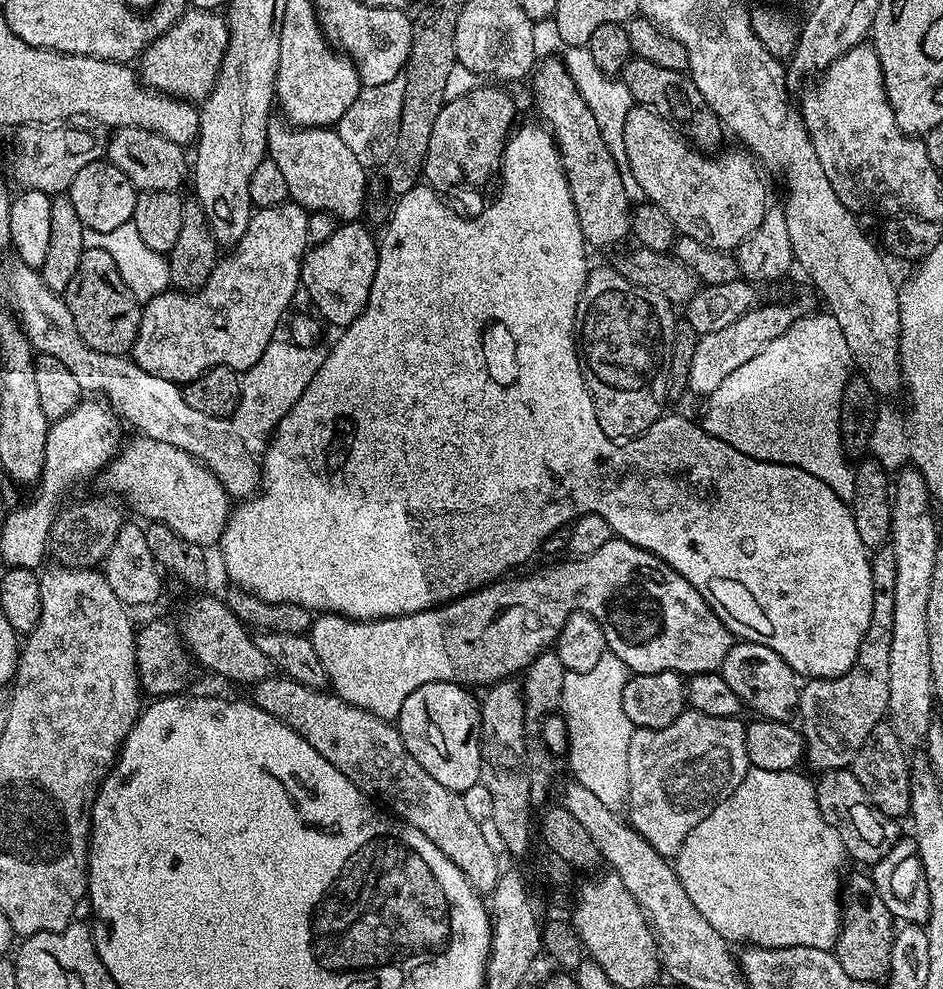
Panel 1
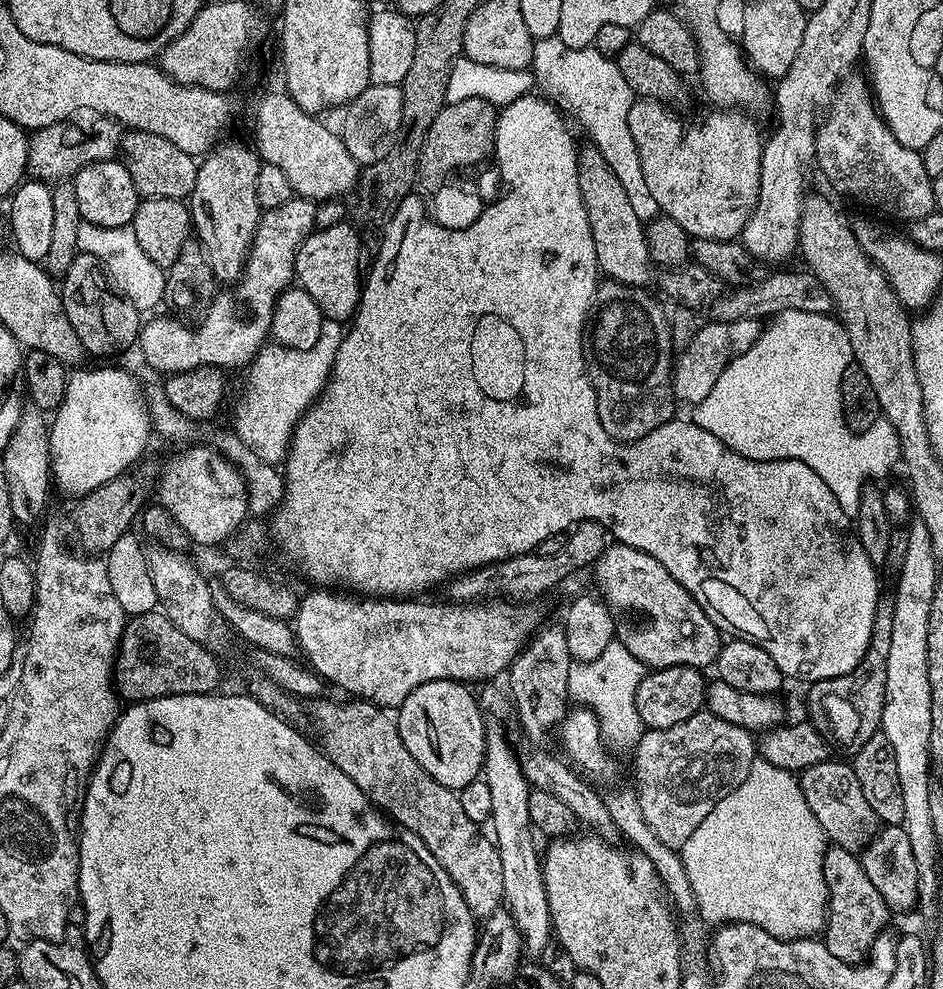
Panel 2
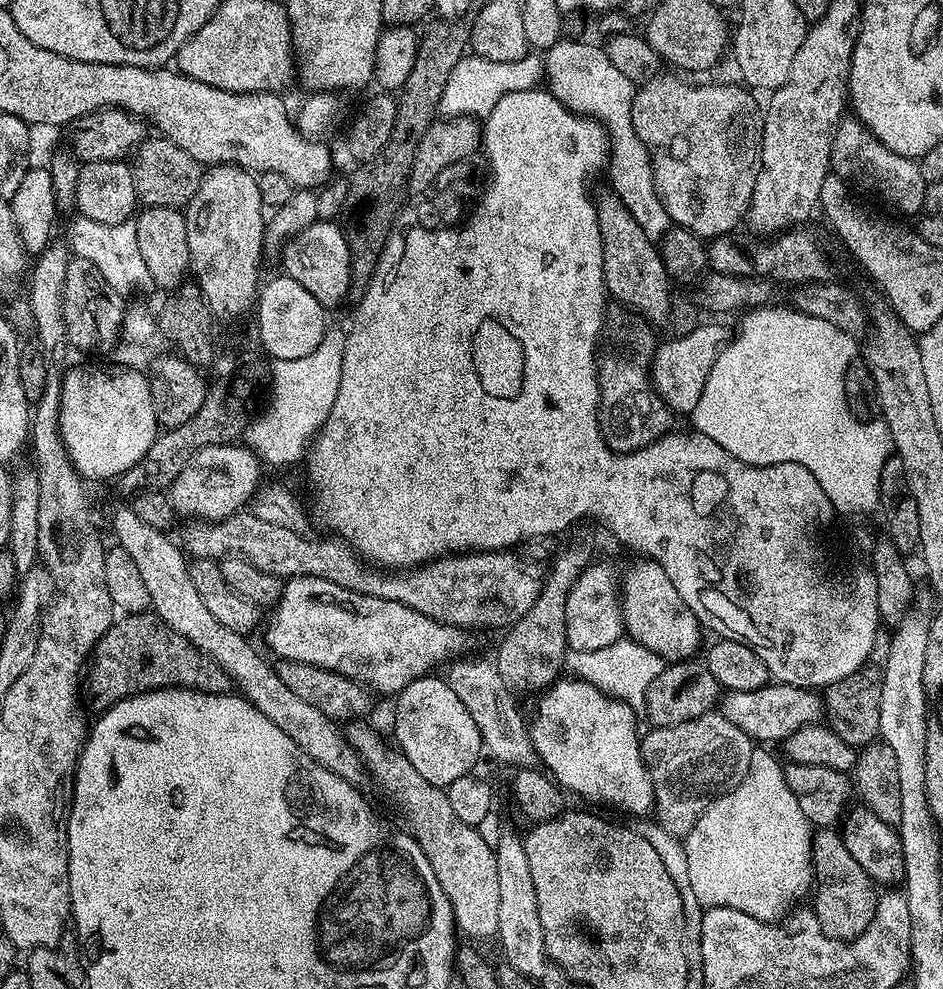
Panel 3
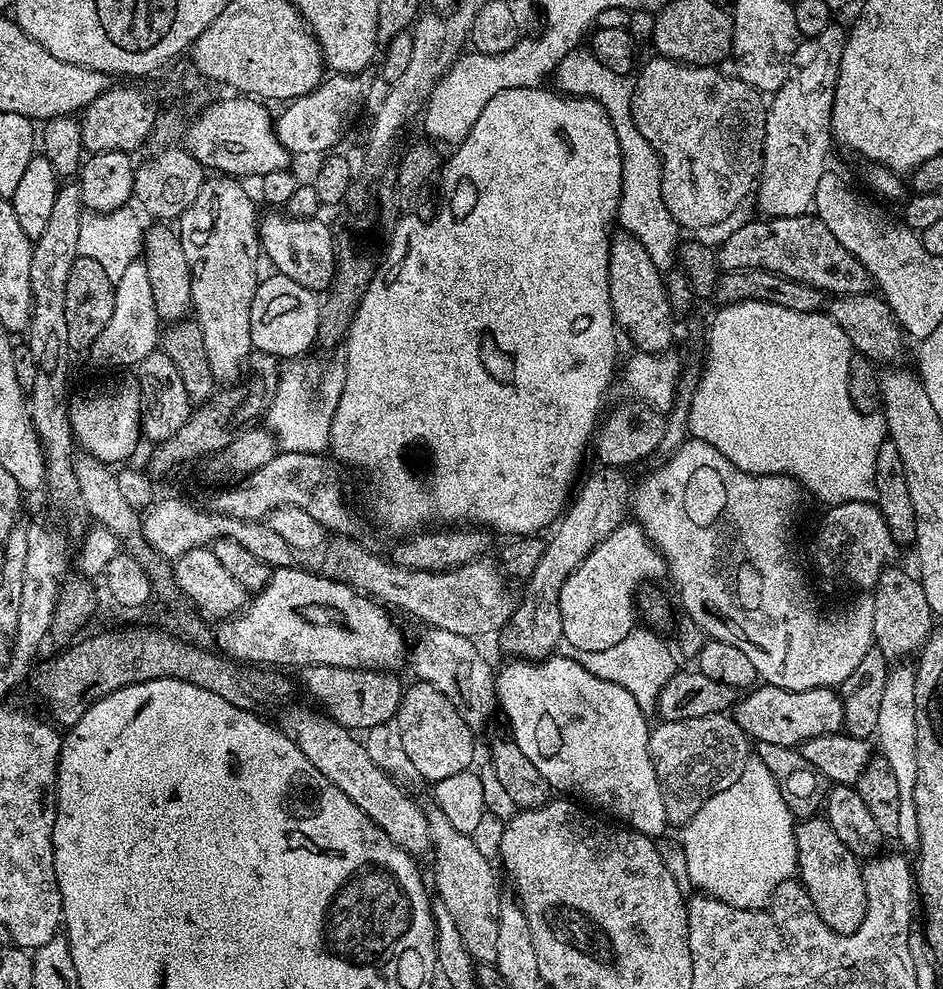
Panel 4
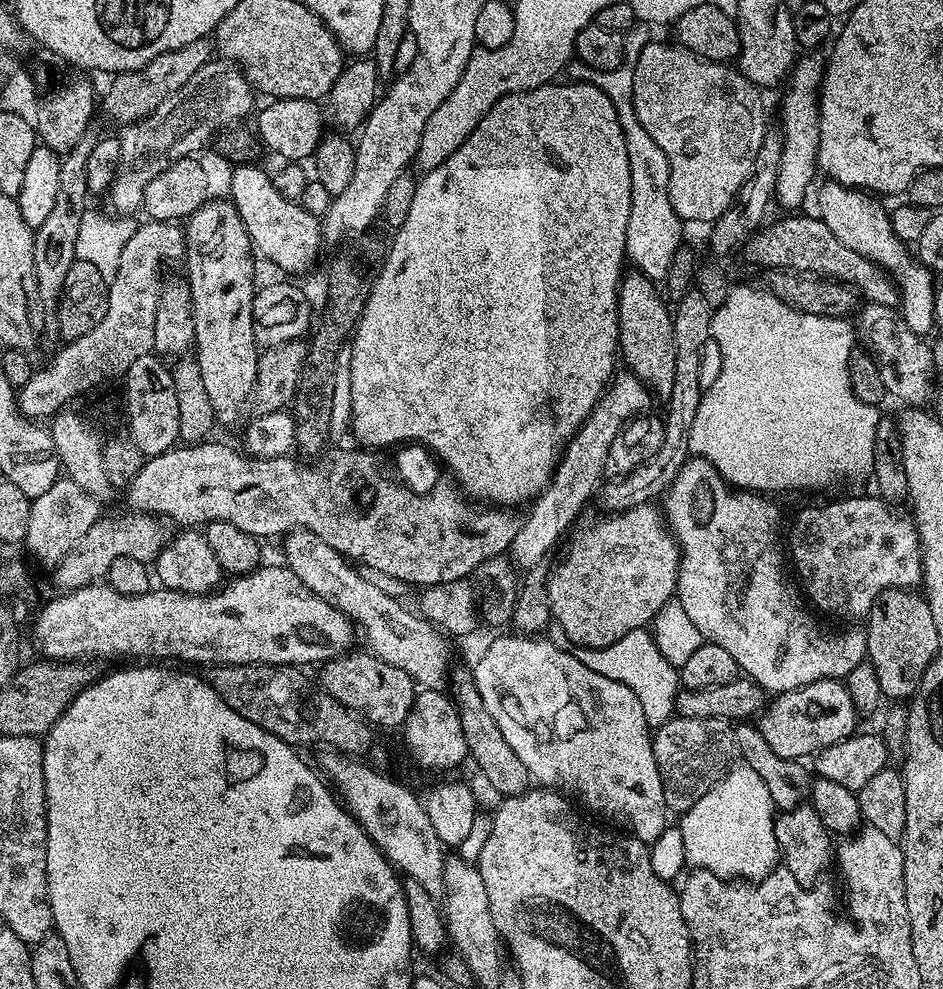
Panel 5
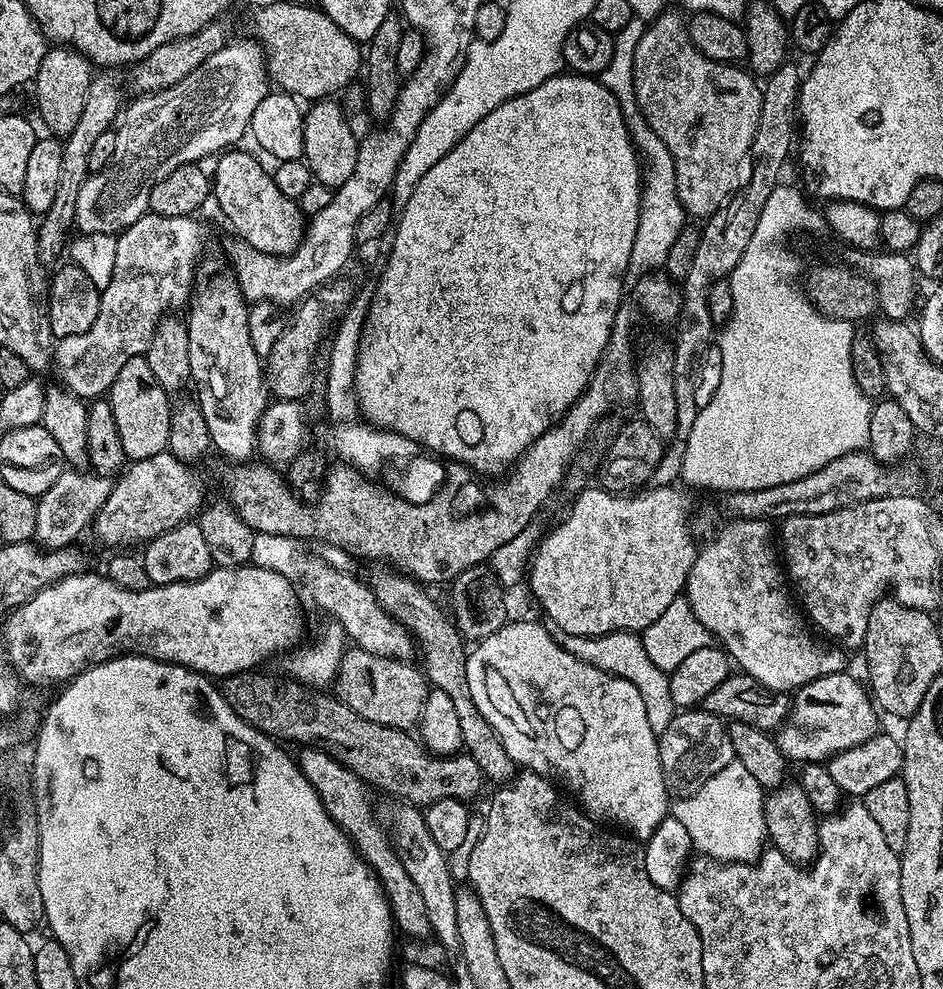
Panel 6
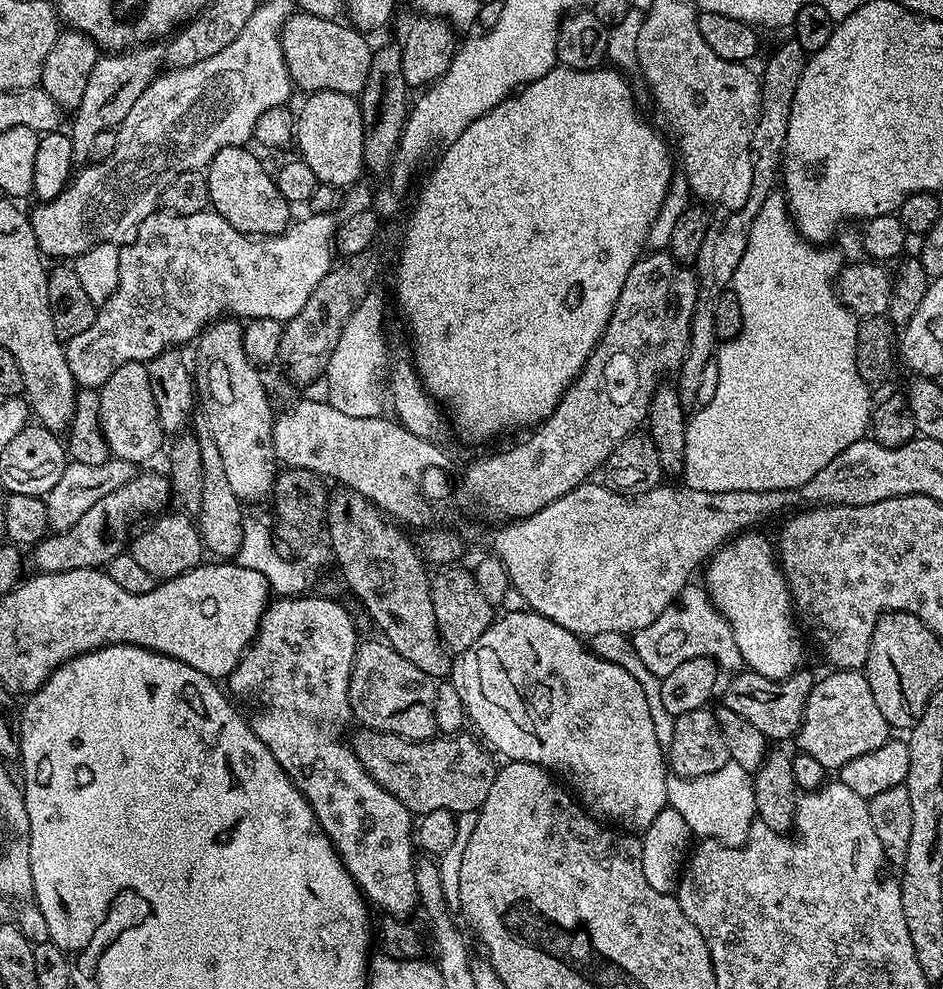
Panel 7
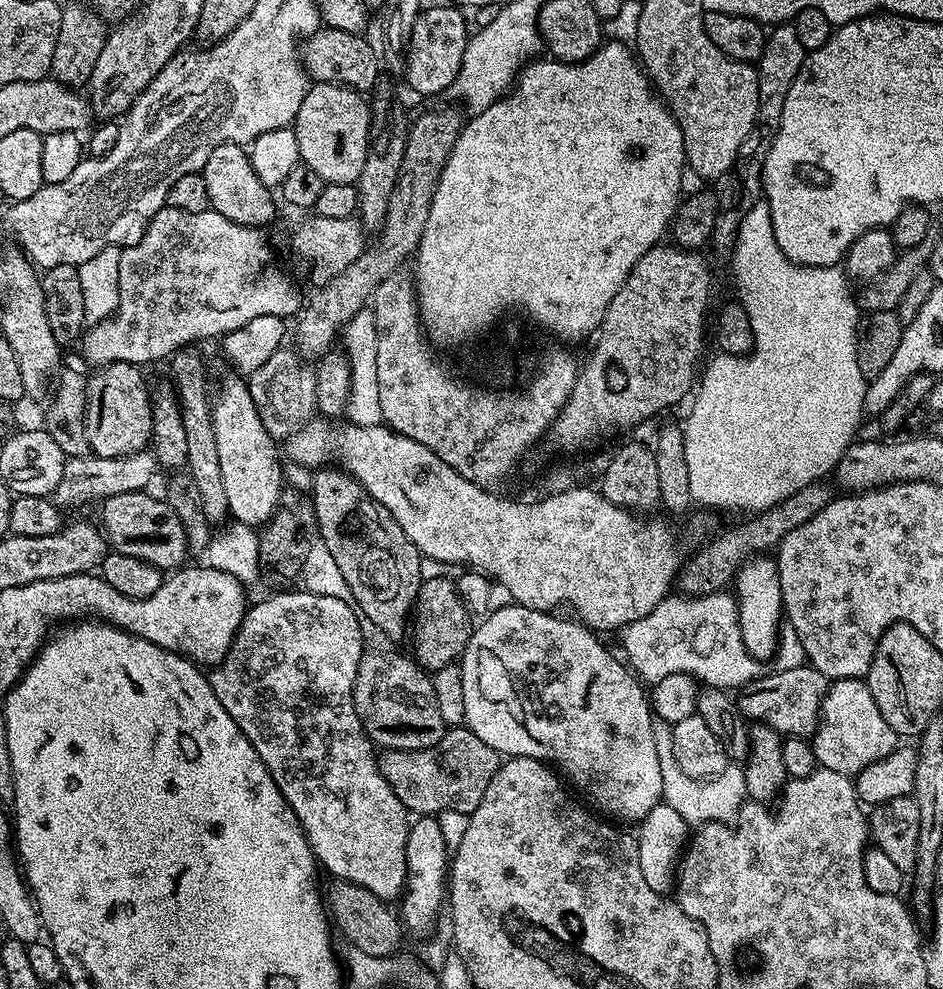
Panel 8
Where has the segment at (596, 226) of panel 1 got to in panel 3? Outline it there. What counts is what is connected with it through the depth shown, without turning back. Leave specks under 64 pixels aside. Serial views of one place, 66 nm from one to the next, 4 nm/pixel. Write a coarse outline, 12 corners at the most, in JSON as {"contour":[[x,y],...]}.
{"contour":[[615,192],[596,200],[604,286],[663,325],[673,281]]}

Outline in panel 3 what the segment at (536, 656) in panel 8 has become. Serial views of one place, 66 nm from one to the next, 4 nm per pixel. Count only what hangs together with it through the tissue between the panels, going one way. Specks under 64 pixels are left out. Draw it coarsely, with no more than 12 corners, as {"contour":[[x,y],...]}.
{"contour":[[575,678],[530,731],[561,789],[637,818],[656,799],[633,705]]}

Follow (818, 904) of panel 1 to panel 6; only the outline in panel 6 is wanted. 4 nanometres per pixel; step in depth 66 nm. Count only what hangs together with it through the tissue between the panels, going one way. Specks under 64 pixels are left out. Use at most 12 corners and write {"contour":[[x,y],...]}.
{"contour":[[734,759],[670,812],[701,857],[766,848],[765,789]]}

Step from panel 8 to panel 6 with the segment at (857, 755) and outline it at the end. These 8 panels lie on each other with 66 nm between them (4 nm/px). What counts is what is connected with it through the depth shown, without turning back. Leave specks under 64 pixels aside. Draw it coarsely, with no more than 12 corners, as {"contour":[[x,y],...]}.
{"contour":[[845,670],[795,689],[774,739],[826,762],[877,735],[869,689]]}

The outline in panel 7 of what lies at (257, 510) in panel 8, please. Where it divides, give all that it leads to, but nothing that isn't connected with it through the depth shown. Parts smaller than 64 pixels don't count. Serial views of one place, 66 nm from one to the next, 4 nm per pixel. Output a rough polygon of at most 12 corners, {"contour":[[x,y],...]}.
{"contour":[[235,318],[195,341],[195,391],[241,502],[278,475],[274,411]]}

